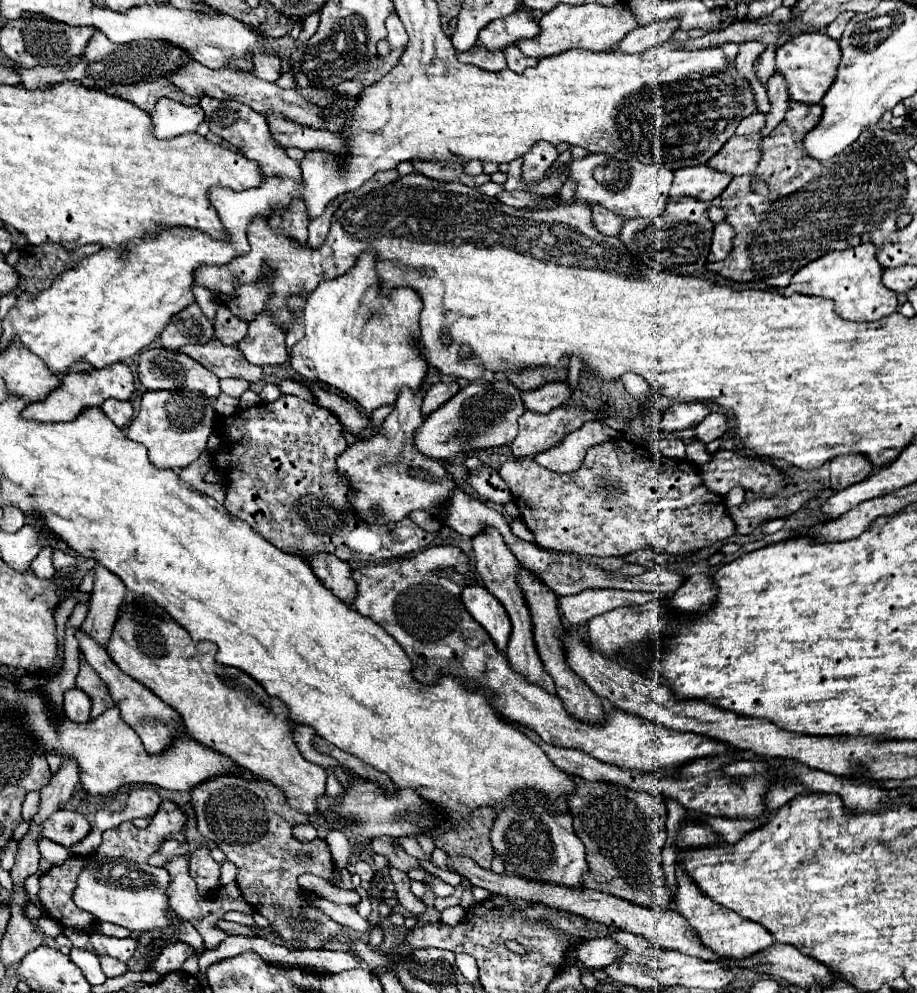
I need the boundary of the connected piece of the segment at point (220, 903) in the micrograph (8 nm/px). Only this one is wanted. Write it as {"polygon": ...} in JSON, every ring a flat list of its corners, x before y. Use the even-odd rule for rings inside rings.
{"polygon":[[190,854,178,856,178,858,170,858,170,860,164,864,164,868,168,868,168,874,172,876,172,884,168,886,168,904,170,904,170,908,172,908,182,920,190,922,190,924,202,934,206,948,214,948,214,946,218,946,218,944,224,940,224,936,228,936,226,932,218,930,214,924,216,924,218,920,222,920,222,916,224,916,226,912,230,912,230,910,246,912,248,906,246,906,246,902,244,902,242,896,240,896,240,898,218,896,218,900,206,900,206,898,202,898,202,896,198,894,198,890,196,890,196,882,194,882,192,876,188,874,188,860,190,860]]}

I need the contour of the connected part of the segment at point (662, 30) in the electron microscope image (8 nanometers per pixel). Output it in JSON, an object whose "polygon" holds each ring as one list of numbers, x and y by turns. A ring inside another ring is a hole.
{"polygon":[[670,18,670,20,654,20,648,26,638,26,636,30,632,30,620,44,618,50,628,52,628,54,640,54,648,48,654,48,658,44,664,44,672,38,674,30,680,28,680,20,678,18]]}

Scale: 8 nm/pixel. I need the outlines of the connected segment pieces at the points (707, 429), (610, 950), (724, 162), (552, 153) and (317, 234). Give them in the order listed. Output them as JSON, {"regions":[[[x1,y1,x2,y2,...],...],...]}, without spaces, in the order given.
{"regions":[[[710,412,698,426,696,426,696,434,698,440,702,440,704,444,722,438,728,432,728,416,722,412]],[[596,938,578,946,578,960,588,968,606,968,620,958,620,948,616,940]],[[762,134,732,136,726,146,708,162,710,168,730,172,732,176,752,174,762,158]],[[548,142,536,144,536,148,530,148,530,152,526,152,522,156,522,160,524,160,522,178,526,182,542,180,546,170,556,162,556,158,558,158,558,150,552,144,548,144]],[[340,200,330,204,320,218,314,218,310,222,310,226,308,226,308,244,312,244,312,248,318,248,326,240,328,230,330,230,330,218,332,218,334,210,338,208,338,204,340,204]]]}

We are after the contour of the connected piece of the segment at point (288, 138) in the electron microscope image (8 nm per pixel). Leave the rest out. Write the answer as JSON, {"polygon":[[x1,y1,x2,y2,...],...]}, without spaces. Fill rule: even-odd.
{"polygon":[[266,112,264,118,268,120,268,128,272,132,272,138,282,148,300,148,300,150,314,150,314,148,326,148,330,152,342,152,346,146,338,138,338,134,328,130,314,130,310,126,296,124,294,120,288,120,286,116,280,116,278,112]]}

